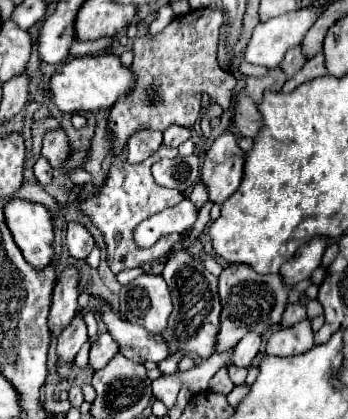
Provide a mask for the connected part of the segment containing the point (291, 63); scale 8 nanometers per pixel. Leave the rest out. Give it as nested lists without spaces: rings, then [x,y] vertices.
[[[298,43],[298,47],[290,47],[290,51],[286,51],[284,61],[280,63],[280,67],[284,69],[286,77],[292,77],[296,71],[302,69],[302,65],[308,61],[308,57],[302,51],[302,43]]]

